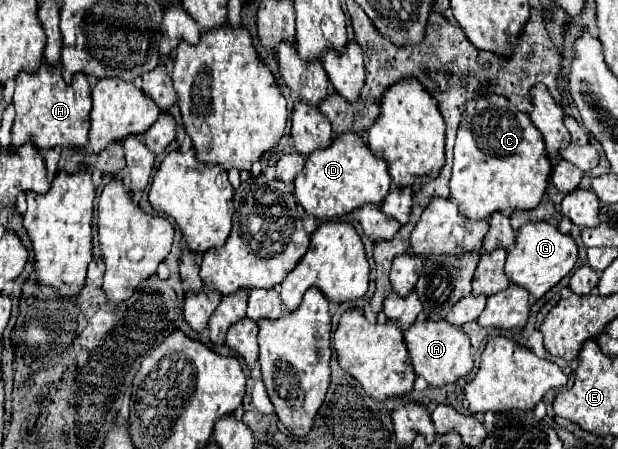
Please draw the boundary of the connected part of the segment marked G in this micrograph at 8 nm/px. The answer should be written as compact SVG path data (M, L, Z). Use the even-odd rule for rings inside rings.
M529 221L517 231L515 247L507 253L505 271L509 281L525 287L533 297L545 295L553 285L557 285L577 263L577 243L573 235L561 233L549 221Z

